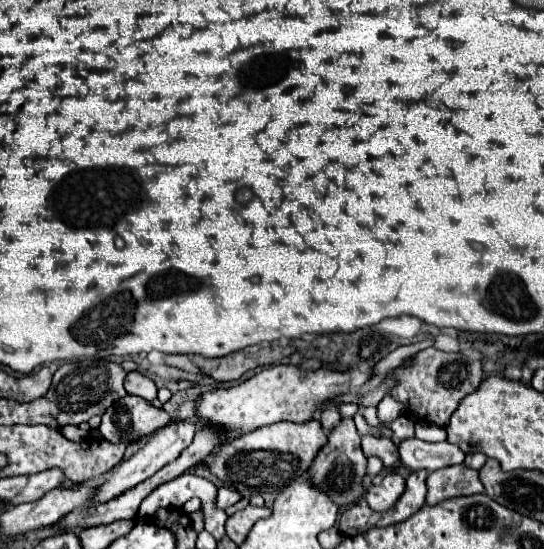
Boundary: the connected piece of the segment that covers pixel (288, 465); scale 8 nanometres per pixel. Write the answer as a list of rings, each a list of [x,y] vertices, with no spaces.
[[[317,419],[307,423],[291,423],[279,421],[267,427],[261,427],[253,433],[241,435],[231,443],[225,443],[219,451],[215,449],[207,459],[205,467],[213,471],[221,479],[221,483],[239,493],[269,493],[283,491],[291,481],[299,479],[309,465],[313,463],[319,449],[327,445],[327,433],[323,431]]]

